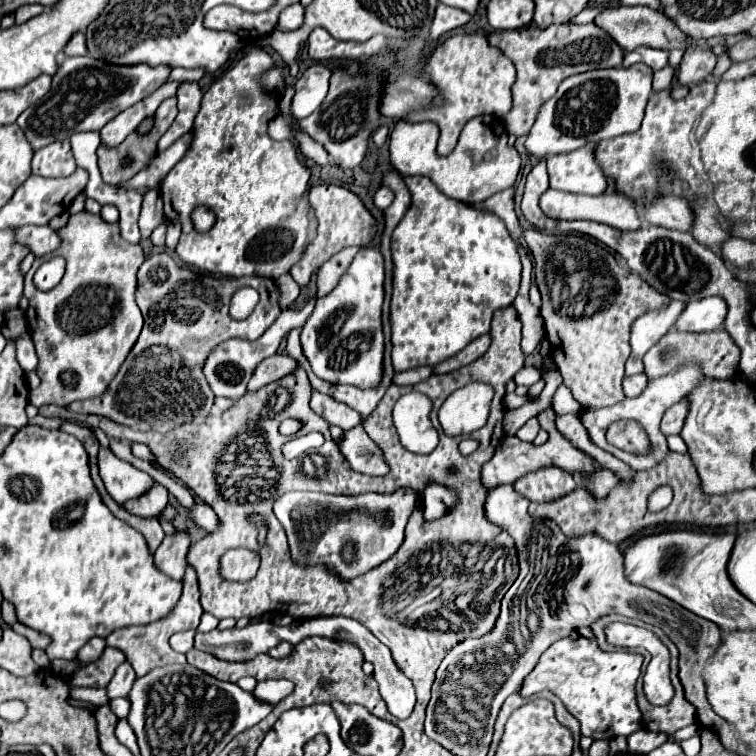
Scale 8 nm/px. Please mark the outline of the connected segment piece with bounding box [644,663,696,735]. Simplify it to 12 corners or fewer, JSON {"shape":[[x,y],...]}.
{"shape":[[676,663],[674,697],[662,705],[662,719],[644,719],[646,729],[672,735],[696,721],[696,709],[684,699]]}

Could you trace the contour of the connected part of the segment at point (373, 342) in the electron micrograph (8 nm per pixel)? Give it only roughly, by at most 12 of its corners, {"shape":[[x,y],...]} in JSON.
{"shape":[[362,247],[316,301],[302,349],[316,377],[382,381],[384,257]]}

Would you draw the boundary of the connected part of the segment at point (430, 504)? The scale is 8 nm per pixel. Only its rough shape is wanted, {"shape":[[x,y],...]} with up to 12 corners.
{"shape":[[440,483],[424,489],[424,519],[440,519],[455,506],[456,491]]}

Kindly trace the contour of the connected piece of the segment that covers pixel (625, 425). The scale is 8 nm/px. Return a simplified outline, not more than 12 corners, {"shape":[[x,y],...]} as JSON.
{"shape":[[632,419],[614,421],[606,441],[634,455],[650,453],[646,431]]}

